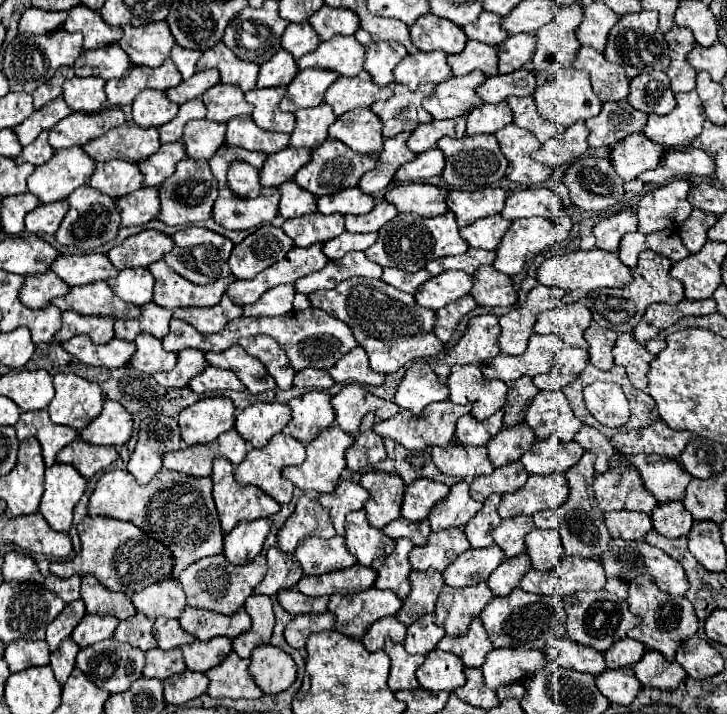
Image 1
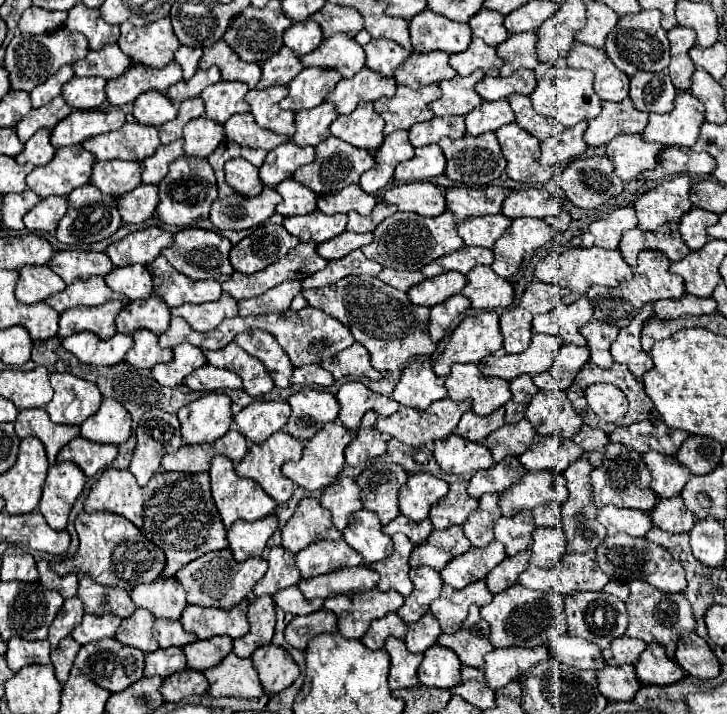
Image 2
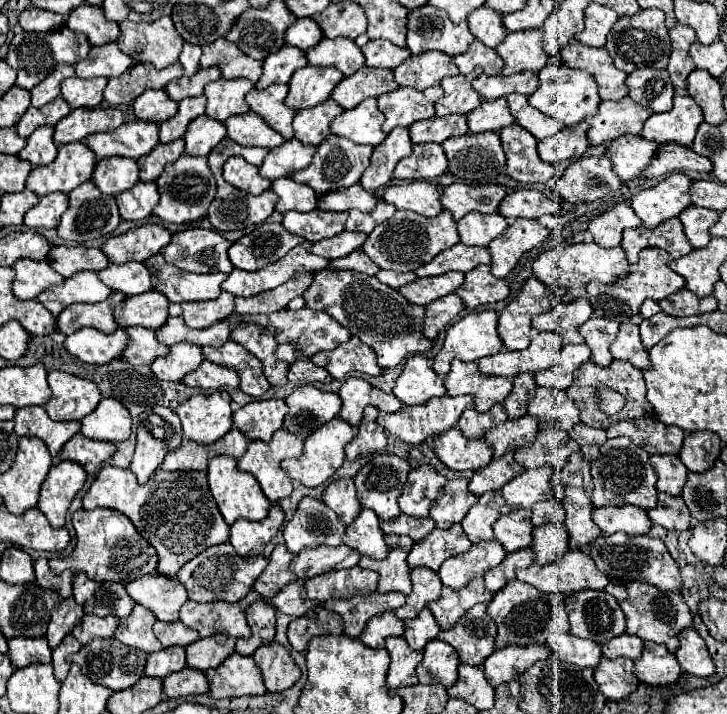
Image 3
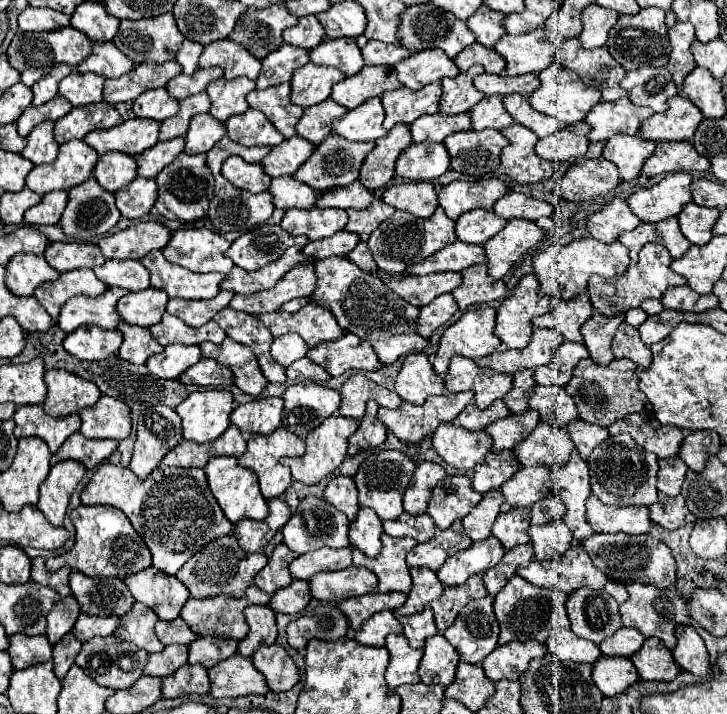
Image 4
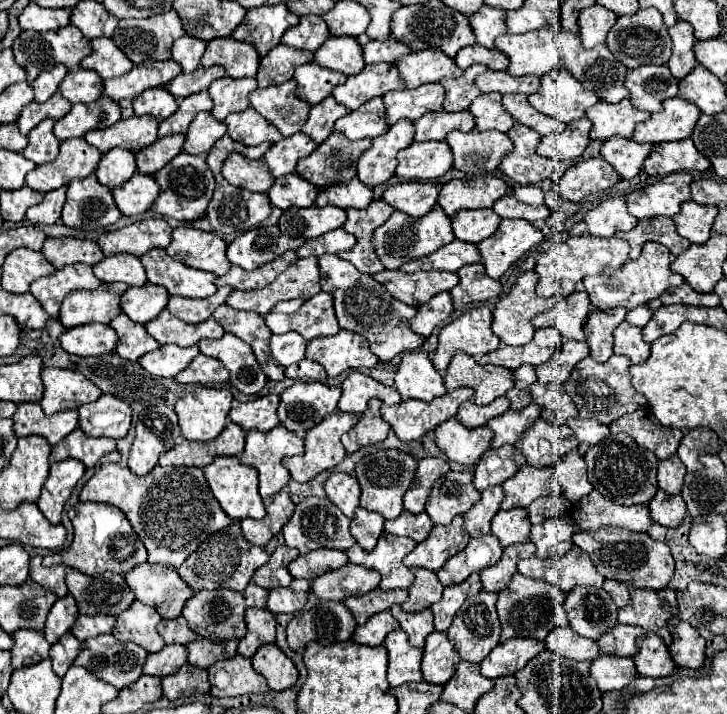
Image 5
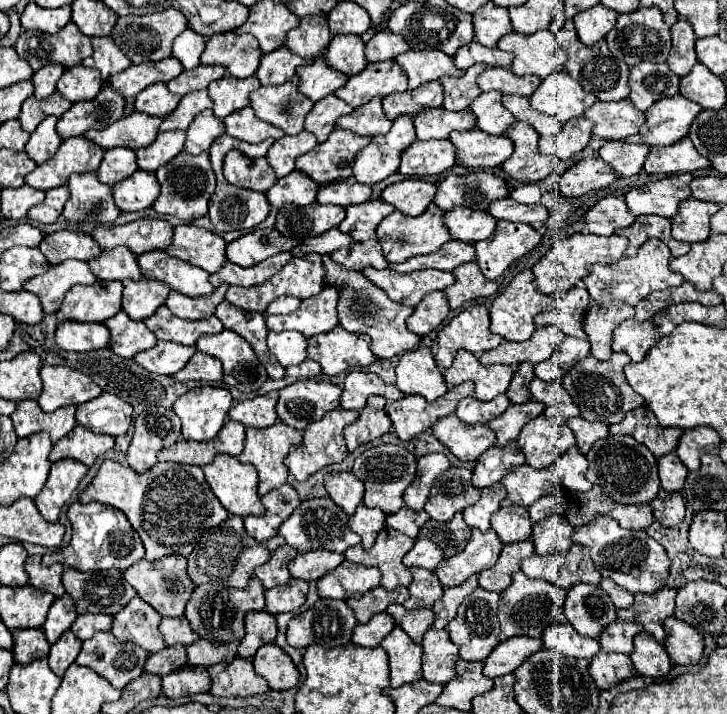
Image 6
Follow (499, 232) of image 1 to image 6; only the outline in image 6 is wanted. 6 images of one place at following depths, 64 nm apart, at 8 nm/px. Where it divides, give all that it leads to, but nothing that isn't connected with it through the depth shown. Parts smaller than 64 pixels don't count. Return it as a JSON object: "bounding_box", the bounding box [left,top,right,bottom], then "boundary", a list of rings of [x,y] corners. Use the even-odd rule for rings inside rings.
{"bounding_box":[442,206,496,242],"boundary":[[[462,206],[444,212],[442,220],[444,220],[444,226],[448,228],[452,240],[462,240],[462,242],[484,240],[496,228],[496,220],[488,212],[468,210]]]}

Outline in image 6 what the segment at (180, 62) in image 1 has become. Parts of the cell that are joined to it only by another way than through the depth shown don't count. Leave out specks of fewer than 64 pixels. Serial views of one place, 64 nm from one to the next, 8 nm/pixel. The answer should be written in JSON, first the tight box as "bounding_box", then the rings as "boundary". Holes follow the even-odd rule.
{"bounding_box":[174,28,206,70],"boundary":[[[186,28],[176,40],[174,40],[174,56],[182,62],[184,70],[192,70],[200,64],[200,54],[206,48],[206,38],[198,32],[192,32],[192,28]]]}

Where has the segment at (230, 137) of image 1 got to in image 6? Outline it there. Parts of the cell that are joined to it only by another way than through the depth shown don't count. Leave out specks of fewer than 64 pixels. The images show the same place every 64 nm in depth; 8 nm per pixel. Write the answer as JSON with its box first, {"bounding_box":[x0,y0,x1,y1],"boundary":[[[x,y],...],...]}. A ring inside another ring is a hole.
{"bounding_box":[224,106,284,144],"boundary":[[[246,106],[242,110],[236,110],[230,116],[226,116],[224,124],[226,124],[226,134],[228,136],[234,136],[234,138],[250,142],[250,144],[262,142],[266,138],[276,138],[278,140],[278,138],[284,136],[284,132],[280,128],[258,120],[250,106]]]}

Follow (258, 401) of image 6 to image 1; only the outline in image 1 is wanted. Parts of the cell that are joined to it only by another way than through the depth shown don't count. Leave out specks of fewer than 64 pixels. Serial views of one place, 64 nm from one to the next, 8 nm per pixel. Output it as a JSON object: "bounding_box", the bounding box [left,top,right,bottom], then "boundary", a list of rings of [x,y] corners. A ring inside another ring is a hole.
{"bounding_box":[234,402,292,448],"boundary":[[[256,402],[236,416],[234,428],[248,444],[252,444],[252,448],[262,448],[274,434],[282,432],[290,418],[292,410],[288,404]]]}

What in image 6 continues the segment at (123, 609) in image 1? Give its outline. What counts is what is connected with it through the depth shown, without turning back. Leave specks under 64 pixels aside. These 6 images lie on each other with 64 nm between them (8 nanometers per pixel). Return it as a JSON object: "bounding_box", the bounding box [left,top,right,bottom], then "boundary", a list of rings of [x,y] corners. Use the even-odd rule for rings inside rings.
{"bounding_box":[62,568,136,614],"boundary":[[[66,568],[62,584],[72,596],[78,614],[116,614],[136,596],[136,590],[124,580],[122,572],[114,568],[104,572],[78,572]]]}

